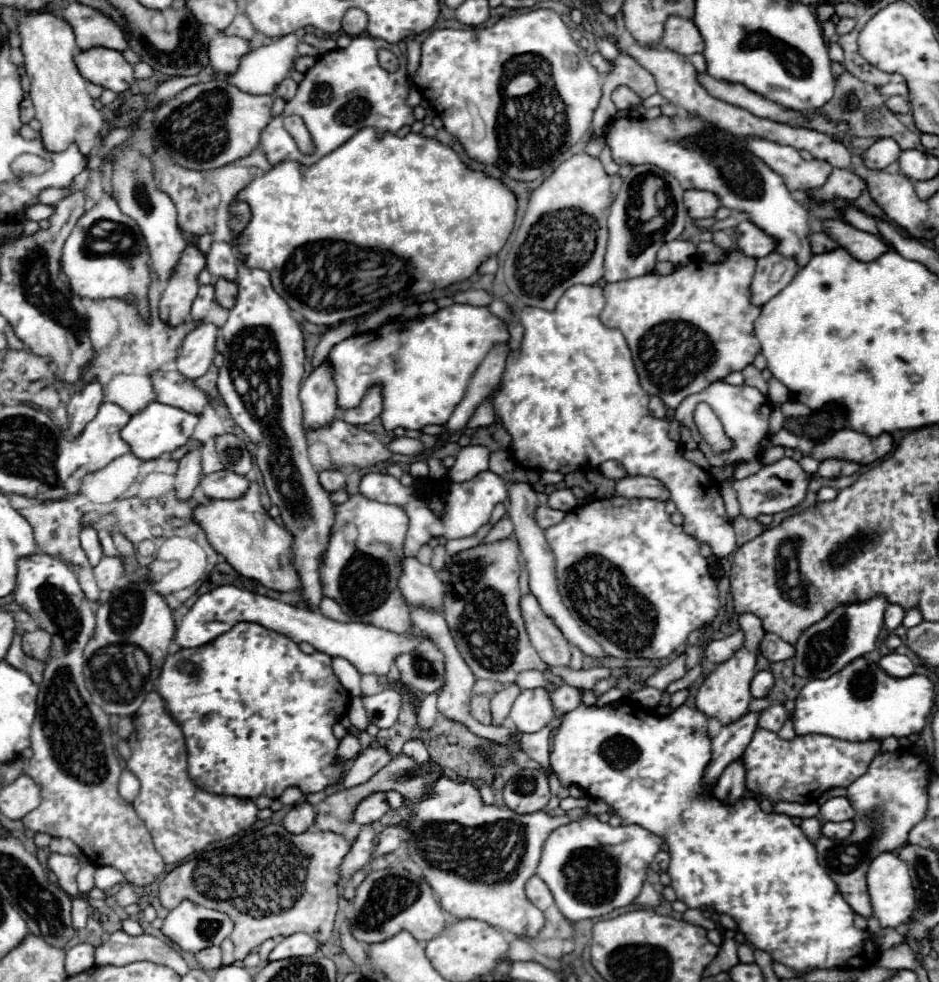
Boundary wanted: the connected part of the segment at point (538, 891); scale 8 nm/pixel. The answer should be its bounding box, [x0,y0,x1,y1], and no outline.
[525,875,553,911]

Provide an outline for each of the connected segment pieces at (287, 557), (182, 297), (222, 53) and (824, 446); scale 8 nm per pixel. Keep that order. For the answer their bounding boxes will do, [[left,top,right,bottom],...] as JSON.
[[193,483,301,593],[159,245,205,327],[207,33,249,73],[811,427,893,465]]

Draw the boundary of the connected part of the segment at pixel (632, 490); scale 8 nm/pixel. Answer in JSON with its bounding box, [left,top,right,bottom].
[615,475,669,501]

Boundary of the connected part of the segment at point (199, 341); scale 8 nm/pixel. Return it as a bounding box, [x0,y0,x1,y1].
[177,323,219,379]

